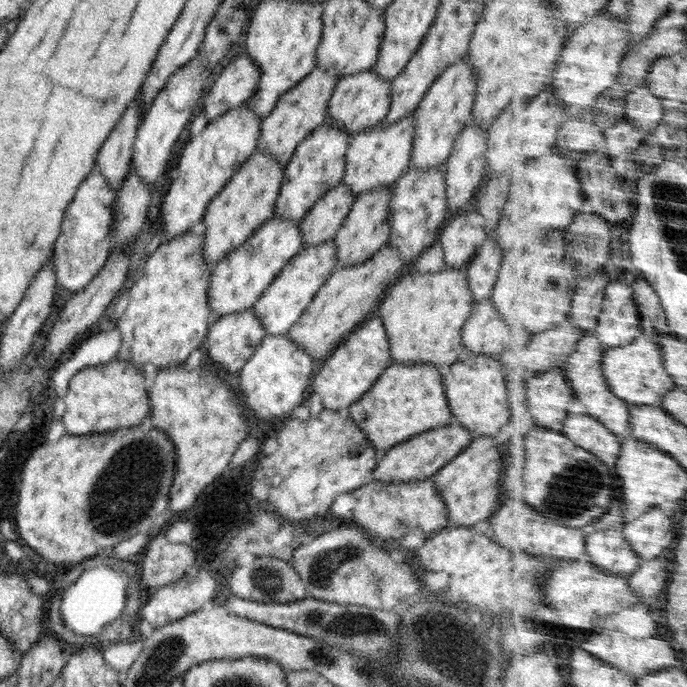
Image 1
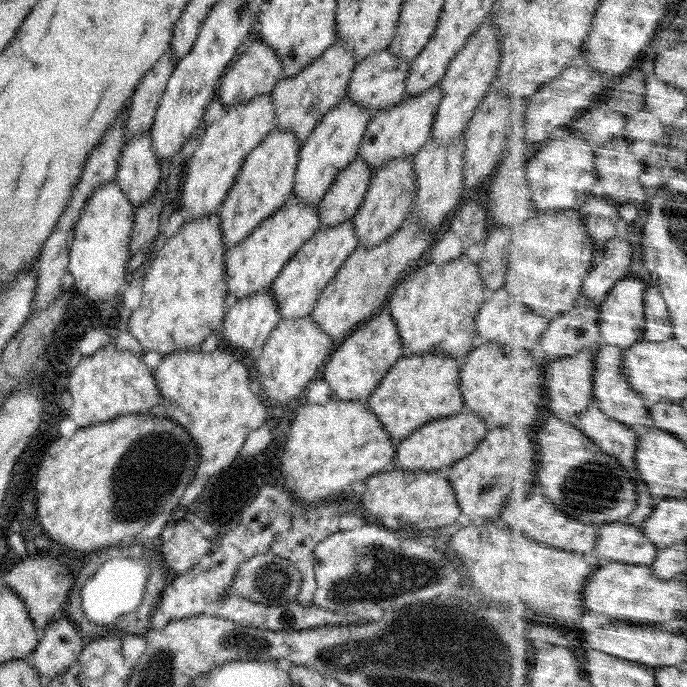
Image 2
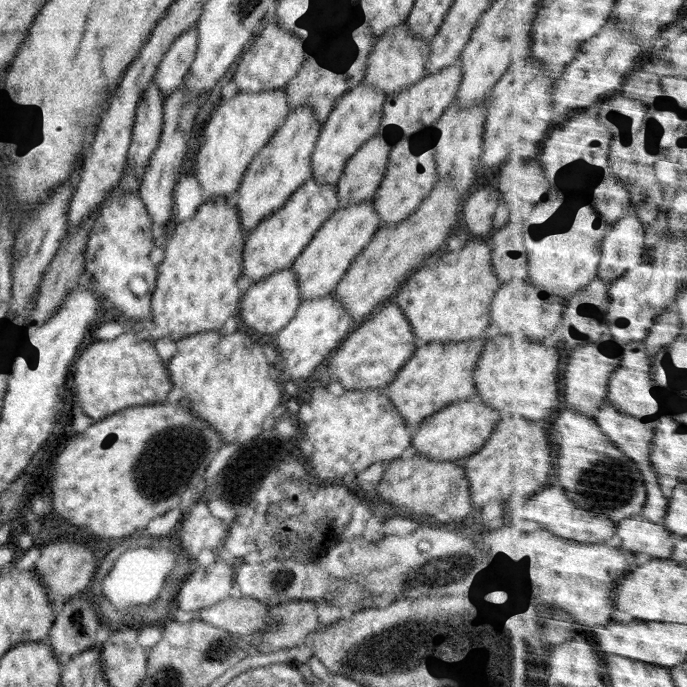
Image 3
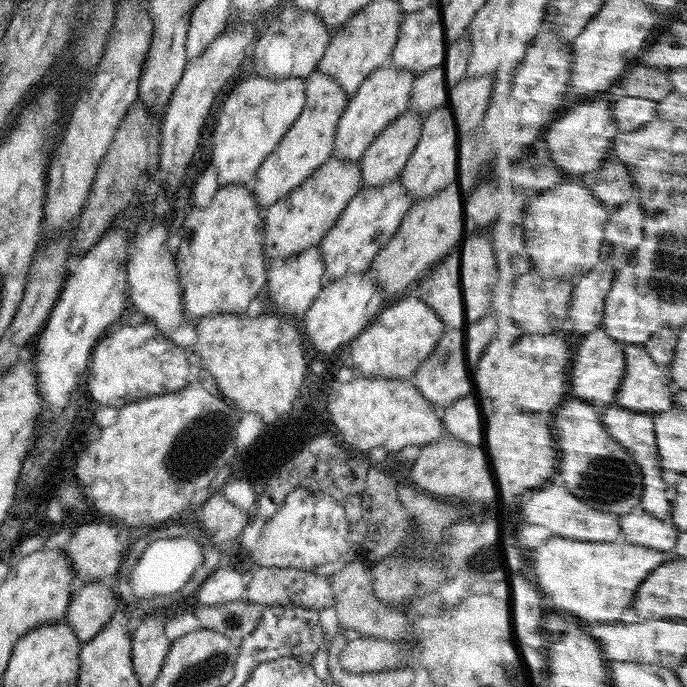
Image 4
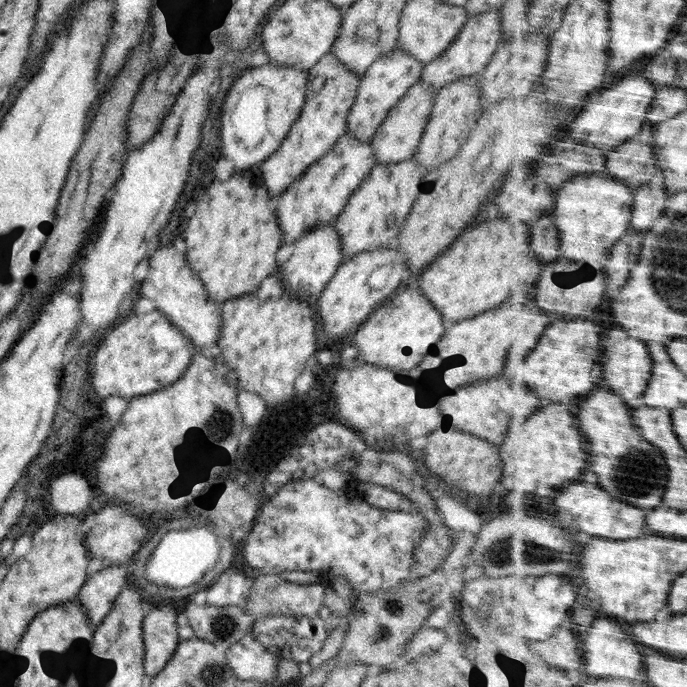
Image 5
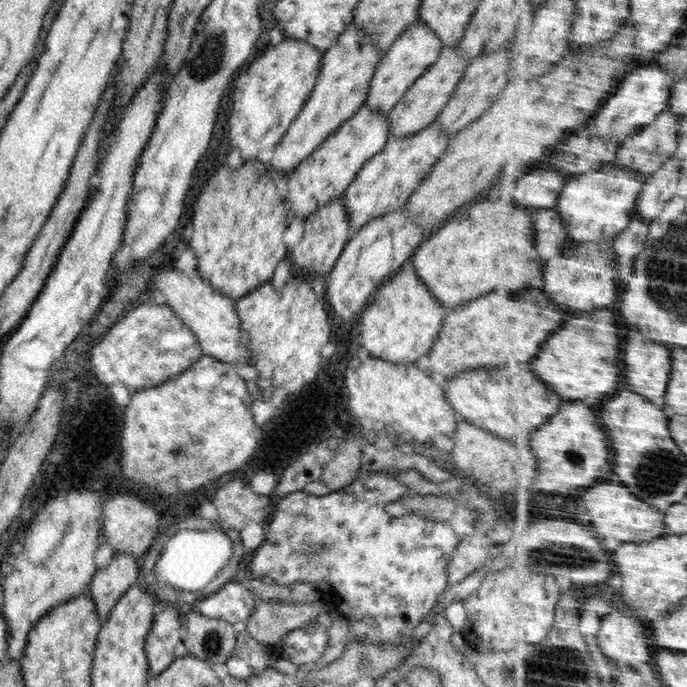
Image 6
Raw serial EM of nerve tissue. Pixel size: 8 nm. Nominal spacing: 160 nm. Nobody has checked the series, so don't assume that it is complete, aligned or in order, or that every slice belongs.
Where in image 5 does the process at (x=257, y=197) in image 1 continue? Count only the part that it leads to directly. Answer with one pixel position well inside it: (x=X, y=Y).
(x=332, y=89)

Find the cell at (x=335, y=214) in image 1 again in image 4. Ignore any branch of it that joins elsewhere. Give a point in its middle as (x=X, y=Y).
(x=384, y=162)

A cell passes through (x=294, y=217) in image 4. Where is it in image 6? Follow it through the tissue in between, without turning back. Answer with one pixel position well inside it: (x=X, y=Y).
(x=327, y=174)

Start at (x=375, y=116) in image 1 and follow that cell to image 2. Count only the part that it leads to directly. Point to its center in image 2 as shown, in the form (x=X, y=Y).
(x=379, y=83)

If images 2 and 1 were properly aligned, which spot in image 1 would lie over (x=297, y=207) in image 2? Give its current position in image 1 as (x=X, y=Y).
(x=297, y=207)

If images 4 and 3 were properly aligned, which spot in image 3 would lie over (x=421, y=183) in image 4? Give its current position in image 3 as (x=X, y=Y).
(x=412, y=184)

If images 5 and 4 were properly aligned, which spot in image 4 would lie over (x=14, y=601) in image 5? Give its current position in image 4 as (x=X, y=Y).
(x=17, y=601)

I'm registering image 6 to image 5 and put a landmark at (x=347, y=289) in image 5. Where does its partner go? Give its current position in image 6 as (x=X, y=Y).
(x=336, y=290)

